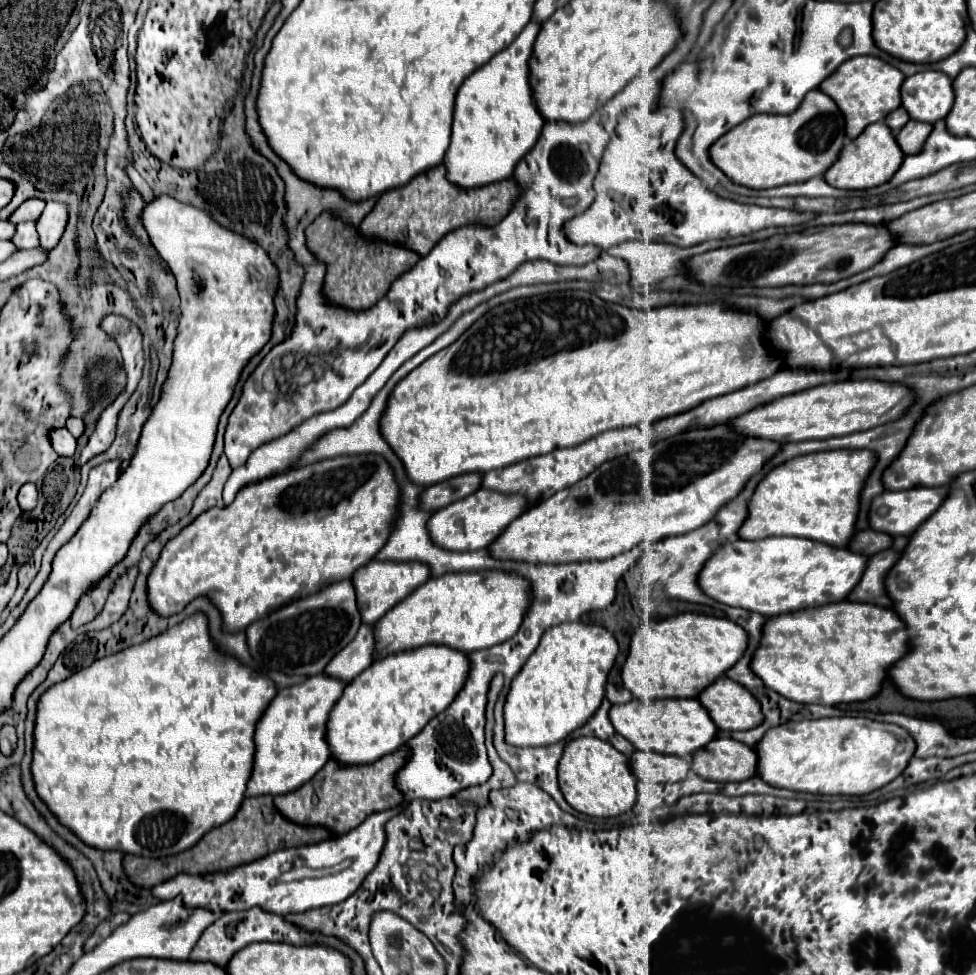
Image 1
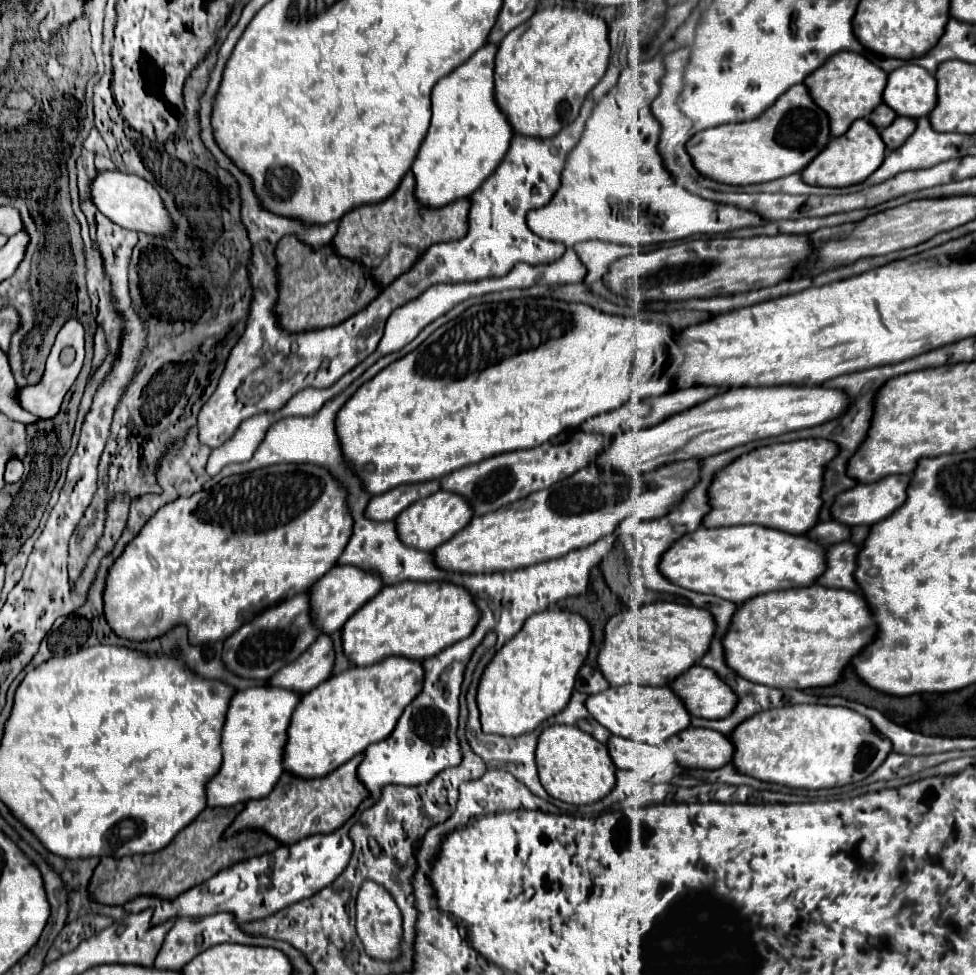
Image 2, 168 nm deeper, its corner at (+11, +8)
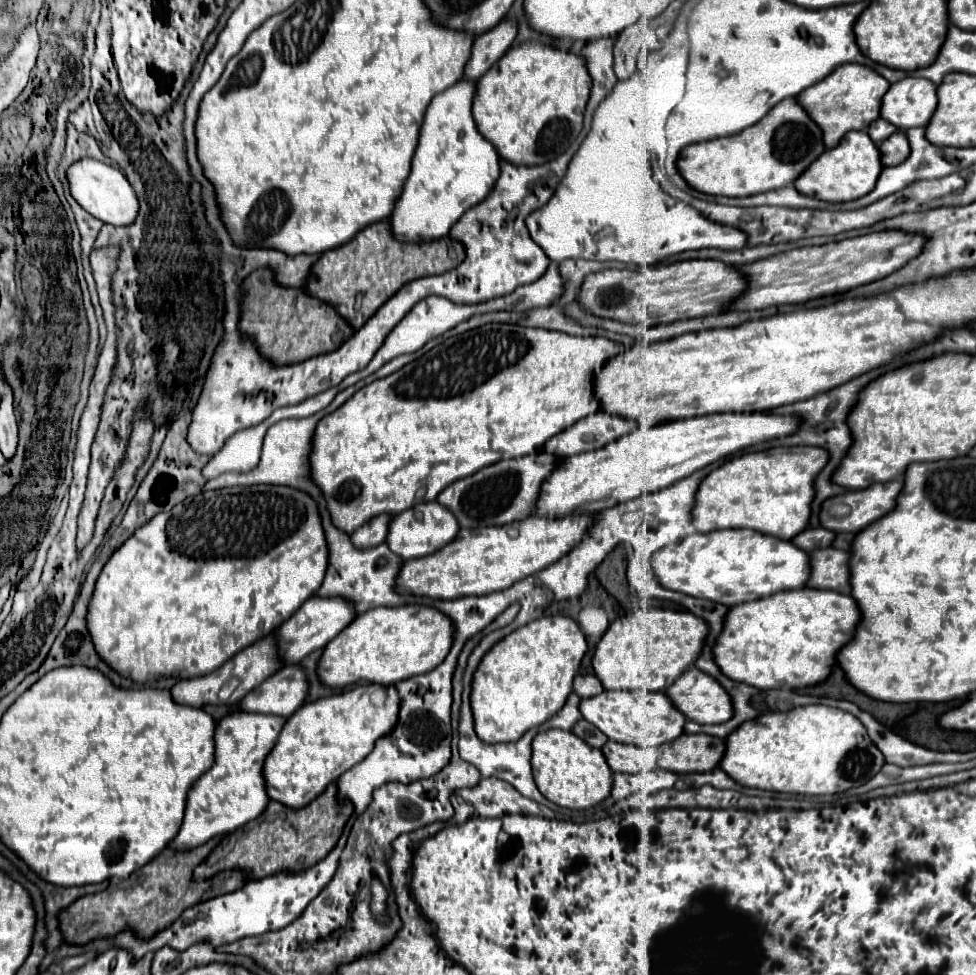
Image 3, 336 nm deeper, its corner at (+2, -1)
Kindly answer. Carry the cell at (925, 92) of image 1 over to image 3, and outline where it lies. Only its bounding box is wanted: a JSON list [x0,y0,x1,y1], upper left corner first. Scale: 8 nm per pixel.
[880,77,938,131]

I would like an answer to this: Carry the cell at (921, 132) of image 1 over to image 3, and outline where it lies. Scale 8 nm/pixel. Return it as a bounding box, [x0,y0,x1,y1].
[878,131,910,167]

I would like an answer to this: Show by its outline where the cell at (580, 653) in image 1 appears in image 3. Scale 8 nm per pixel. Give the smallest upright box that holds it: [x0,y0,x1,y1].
[470,615,588,743]

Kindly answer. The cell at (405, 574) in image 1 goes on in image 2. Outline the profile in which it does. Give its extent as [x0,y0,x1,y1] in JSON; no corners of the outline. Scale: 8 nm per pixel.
[311,564,381,634]

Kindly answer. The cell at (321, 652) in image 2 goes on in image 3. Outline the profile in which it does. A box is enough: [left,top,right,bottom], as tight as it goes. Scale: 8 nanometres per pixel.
[240,665,308,717]

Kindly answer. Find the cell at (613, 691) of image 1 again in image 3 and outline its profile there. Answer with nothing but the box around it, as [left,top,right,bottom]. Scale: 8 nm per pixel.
[572,675,604,699]

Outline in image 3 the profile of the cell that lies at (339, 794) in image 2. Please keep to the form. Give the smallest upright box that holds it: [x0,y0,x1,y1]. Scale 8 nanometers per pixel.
[194,783,352,881]

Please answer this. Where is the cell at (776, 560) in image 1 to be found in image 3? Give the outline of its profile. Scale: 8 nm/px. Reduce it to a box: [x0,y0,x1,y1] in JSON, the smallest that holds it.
[650,529,810,607]

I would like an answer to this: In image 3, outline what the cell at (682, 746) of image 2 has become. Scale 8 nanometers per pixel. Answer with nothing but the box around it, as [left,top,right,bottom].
[658,733,724,773]

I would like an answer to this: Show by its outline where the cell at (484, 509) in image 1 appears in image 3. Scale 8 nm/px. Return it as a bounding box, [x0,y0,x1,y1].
[386,503,458,561]

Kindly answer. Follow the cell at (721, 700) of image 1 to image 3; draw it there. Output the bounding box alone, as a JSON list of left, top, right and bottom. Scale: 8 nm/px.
[666,667,732,723]

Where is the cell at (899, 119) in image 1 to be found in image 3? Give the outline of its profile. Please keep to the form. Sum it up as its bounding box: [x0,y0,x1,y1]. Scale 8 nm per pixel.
[866,119,896,145]

